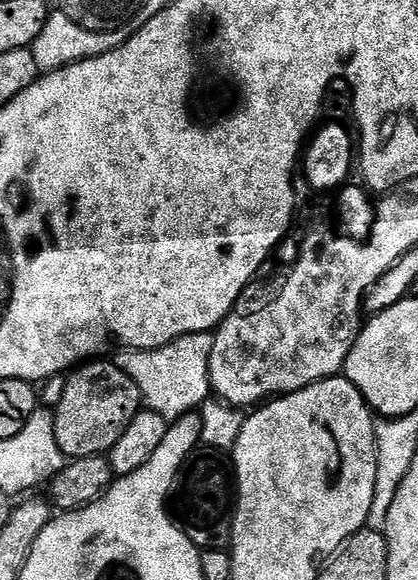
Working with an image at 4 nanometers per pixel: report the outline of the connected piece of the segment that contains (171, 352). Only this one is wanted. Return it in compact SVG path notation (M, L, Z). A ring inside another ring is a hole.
M194 332L190 336L182 336L170 344L166 344L157 350L121 350L117 349L114 361L134 384L138 384L143 405L149 410L158 412L163 418L175 420L183 414L199 411L205 402L209 401L212 394L210 384L210 352L214 352L214 337L209 332Z

